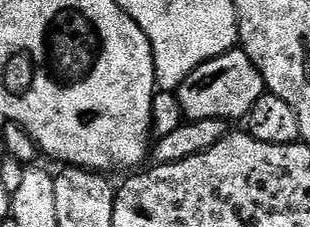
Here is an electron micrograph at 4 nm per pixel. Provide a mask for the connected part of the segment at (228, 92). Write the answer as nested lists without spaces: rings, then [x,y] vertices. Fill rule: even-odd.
[[[240,49],[225,51],[220,57],[200,65],[178,87],[176,92],[183,116],[187,120],[224,119],[227,121],[245,120],[252,105],[267,94],[264,81],[260,77],[260,69],[252,65],[250,58]]]

